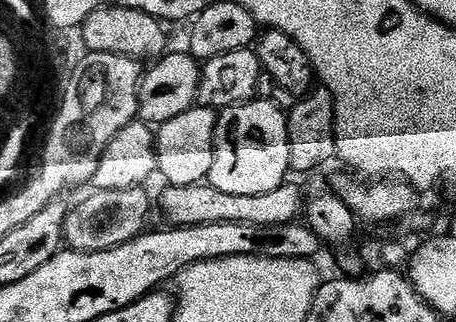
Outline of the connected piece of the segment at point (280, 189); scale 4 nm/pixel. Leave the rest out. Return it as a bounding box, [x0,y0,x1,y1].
[162,183,303,228]

